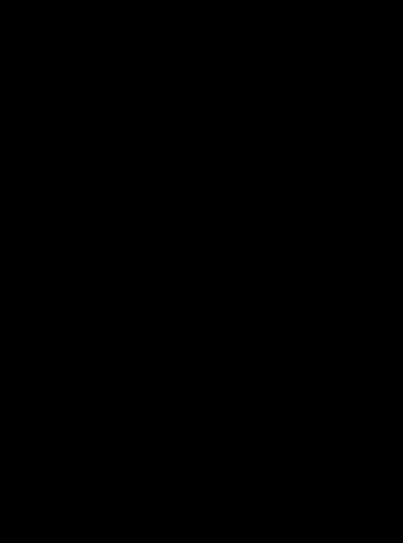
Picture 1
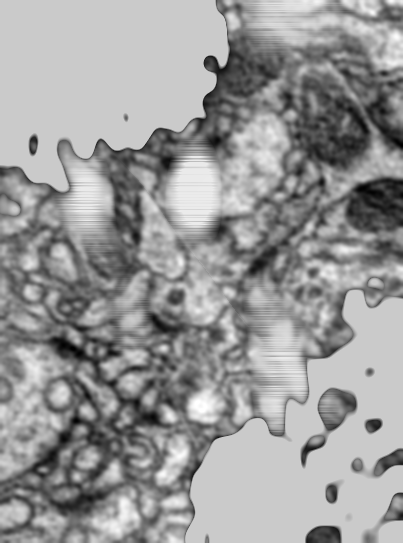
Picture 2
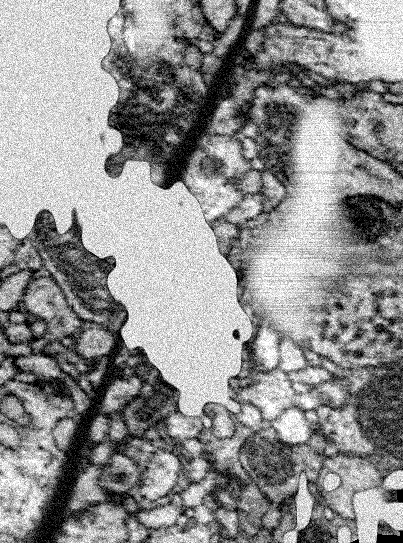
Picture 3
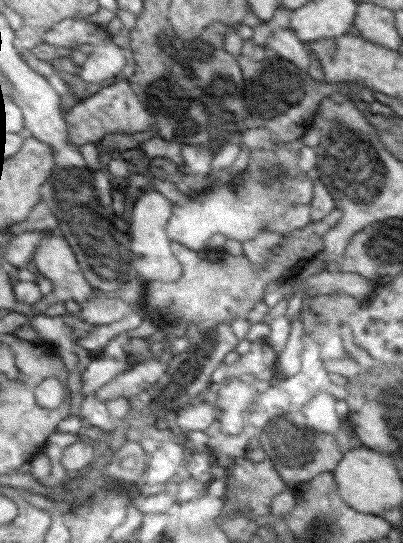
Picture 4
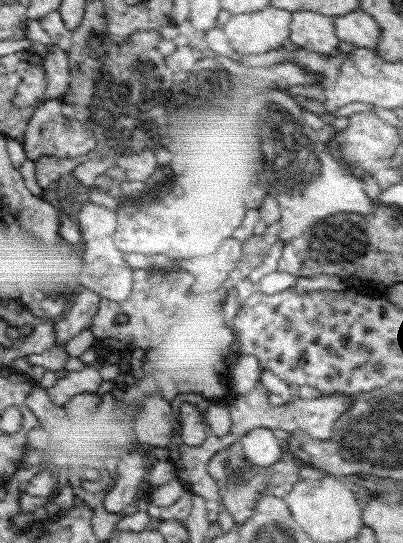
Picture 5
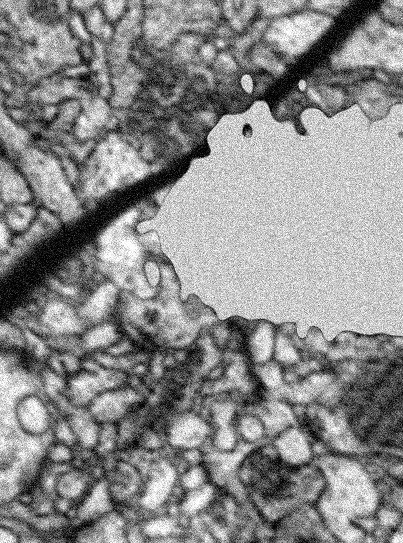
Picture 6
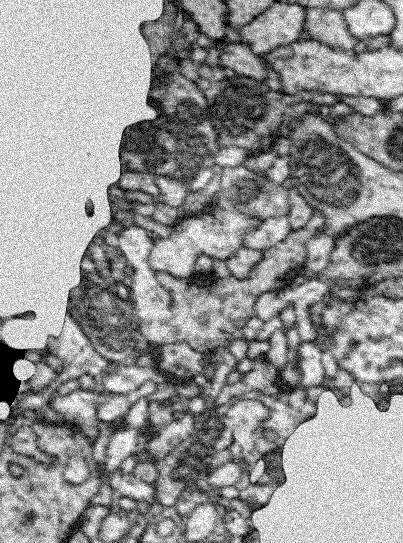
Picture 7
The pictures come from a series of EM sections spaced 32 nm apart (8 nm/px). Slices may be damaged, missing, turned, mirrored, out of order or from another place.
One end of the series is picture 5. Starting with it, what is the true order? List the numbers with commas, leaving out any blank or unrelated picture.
5, 2, 6, 3, 4, 7

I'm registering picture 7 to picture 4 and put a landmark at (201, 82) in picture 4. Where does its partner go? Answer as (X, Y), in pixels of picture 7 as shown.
(163, 110)

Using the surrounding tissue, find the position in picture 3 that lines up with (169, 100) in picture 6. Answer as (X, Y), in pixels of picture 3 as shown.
(159, 104)

